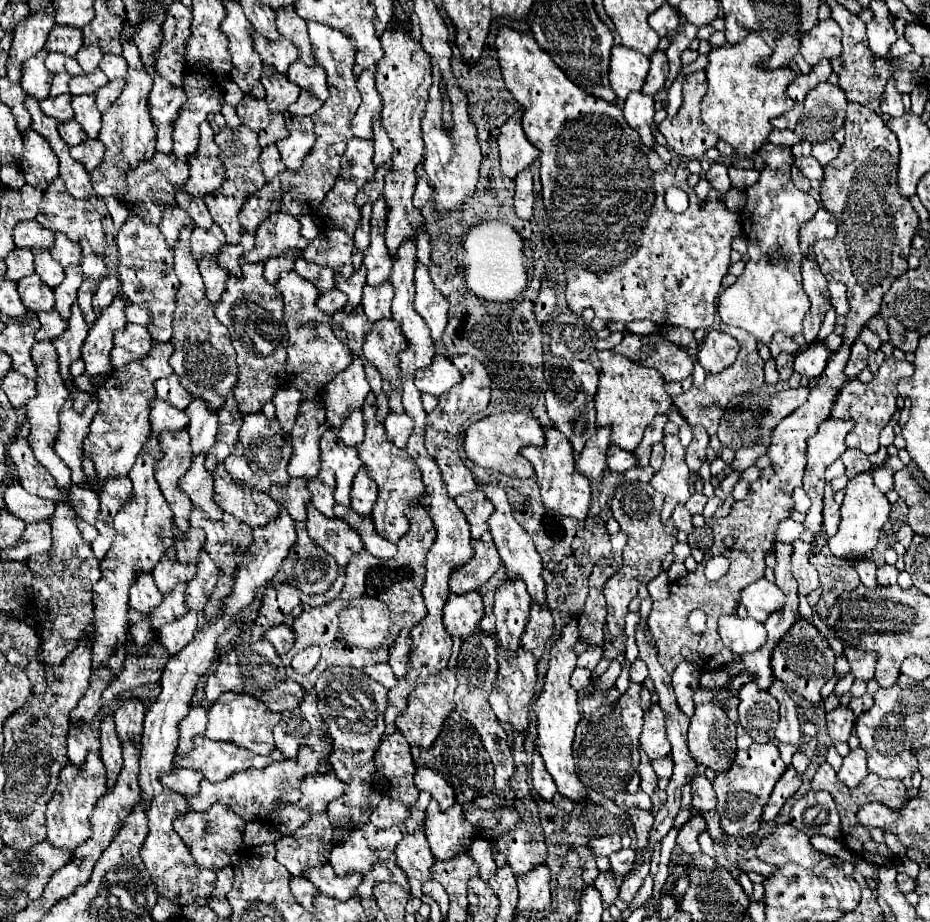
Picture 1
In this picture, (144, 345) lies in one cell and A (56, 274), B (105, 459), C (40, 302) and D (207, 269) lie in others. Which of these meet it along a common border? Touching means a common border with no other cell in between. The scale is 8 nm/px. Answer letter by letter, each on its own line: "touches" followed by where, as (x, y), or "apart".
A: apart
B: touches (135, 360)
C: apart
D: apart

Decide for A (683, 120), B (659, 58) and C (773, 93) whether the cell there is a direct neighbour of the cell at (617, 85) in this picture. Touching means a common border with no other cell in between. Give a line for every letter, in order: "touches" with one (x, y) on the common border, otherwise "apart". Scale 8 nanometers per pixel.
A: apart
B: touches (647, 73)
C: apart

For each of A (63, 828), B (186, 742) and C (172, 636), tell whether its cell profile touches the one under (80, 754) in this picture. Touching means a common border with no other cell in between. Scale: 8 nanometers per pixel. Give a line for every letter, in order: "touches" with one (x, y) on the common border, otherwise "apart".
A: touches (85, 760)
B: apart
C: apart

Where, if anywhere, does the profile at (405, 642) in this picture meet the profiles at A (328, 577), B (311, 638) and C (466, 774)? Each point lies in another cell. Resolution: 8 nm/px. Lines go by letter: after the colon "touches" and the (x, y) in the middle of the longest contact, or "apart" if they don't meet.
A: apart
B: touches (395, 642)
C: apart

